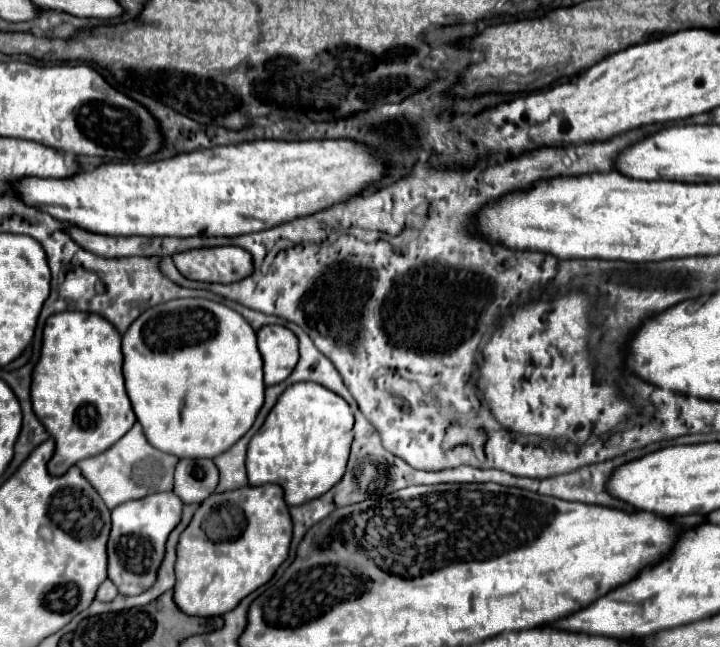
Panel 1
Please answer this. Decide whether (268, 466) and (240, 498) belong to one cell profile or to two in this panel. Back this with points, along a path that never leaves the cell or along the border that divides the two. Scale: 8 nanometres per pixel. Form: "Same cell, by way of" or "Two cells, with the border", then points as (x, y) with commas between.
Two cells, with the border (248, 484), (252, 486), (264, 485), (267, 483), (280, 485), (284, 491), (284, 500), (287, 502), (287, 505), (289, 506)

